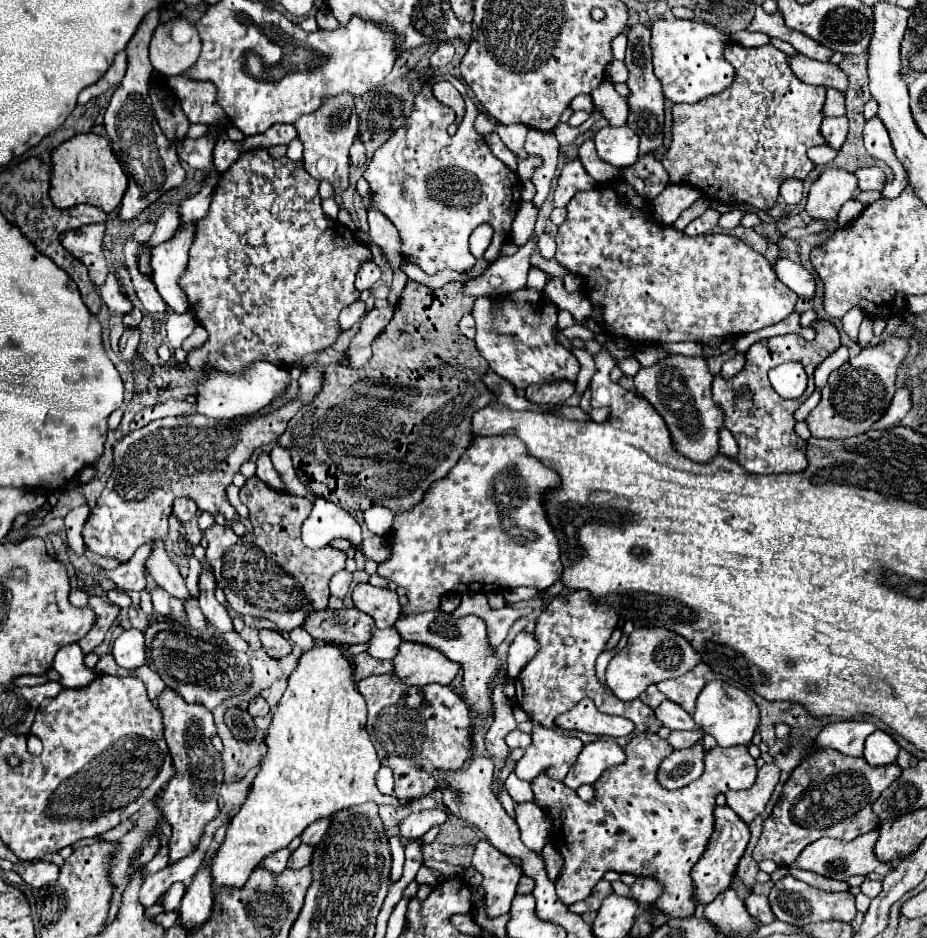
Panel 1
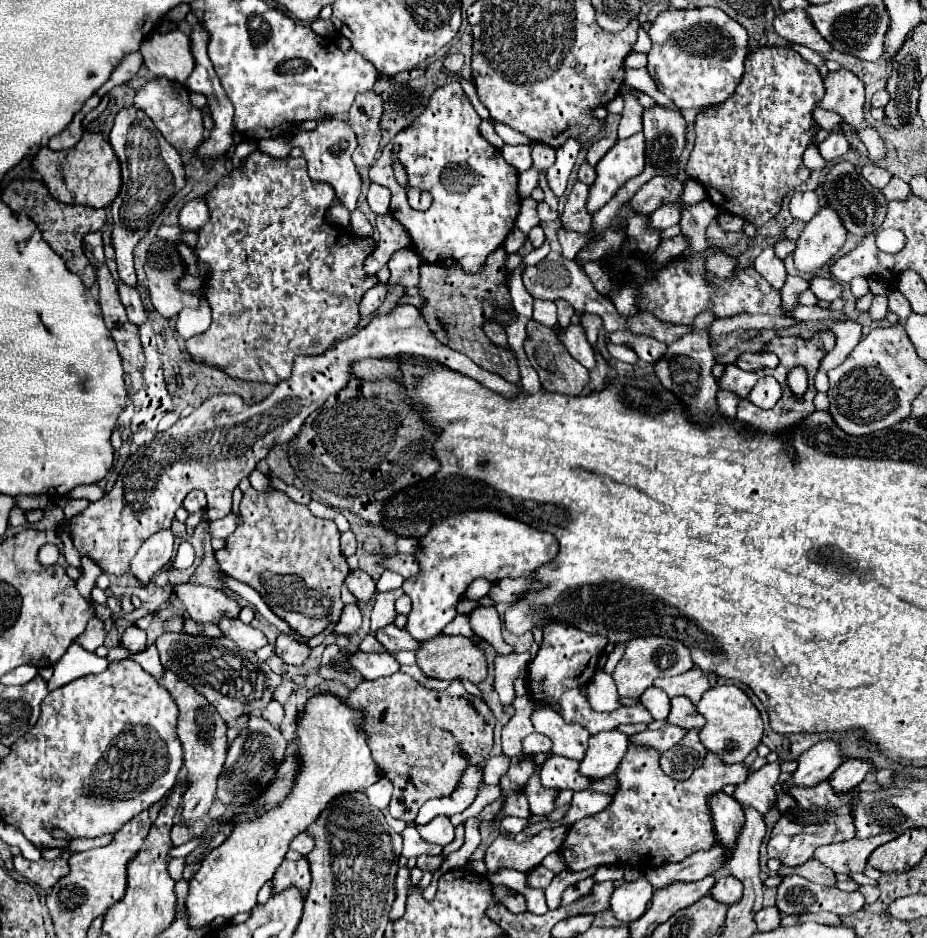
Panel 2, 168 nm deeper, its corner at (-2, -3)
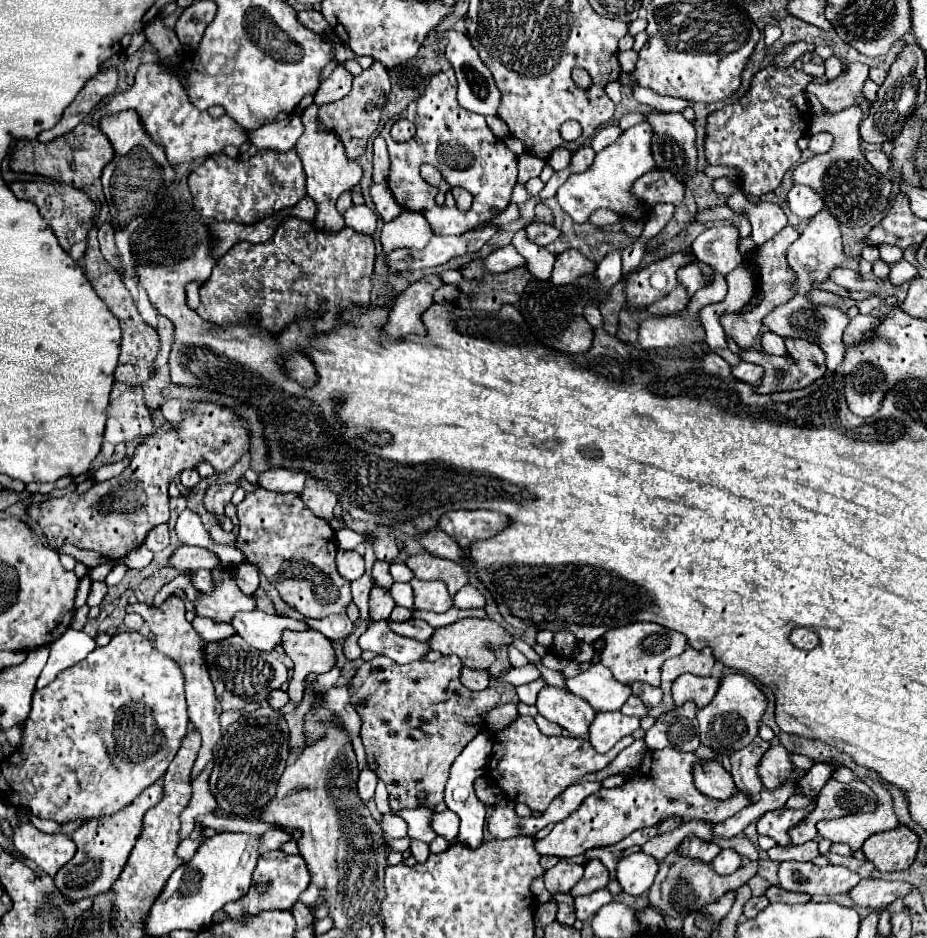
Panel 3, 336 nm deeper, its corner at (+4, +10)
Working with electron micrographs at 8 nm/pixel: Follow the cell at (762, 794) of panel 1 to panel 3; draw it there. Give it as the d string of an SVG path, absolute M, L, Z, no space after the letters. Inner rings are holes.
M771 745L761 759L761 779L767 789L775 789L795 773L791 753L783 745Z

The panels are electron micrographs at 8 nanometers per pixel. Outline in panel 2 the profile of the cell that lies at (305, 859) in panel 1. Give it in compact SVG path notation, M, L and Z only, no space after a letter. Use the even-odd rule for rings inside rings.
M299 858L295 862L283 860L279 870L273 876L273 890L279 892L287 886L297 886L301 892L307 892L311 884L311 874L309 874L309 864L307 858Z

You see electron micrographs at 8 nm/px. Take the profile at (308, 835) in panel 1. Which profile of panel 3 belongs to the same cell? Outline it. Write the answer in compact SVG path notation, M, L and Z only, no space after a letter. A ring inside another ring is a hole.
M269 831L269 833L263 833L261 839L259 839L259 851L265 853L265 851L273 851L273 849L279 849L285 841L289 841L291 835L283 833L283 831Z

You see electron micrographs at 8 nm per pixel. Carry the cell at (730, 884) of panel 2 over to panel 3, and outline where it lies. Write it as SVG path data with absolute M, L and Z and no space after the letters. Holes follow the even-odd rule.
M721 849L719 855L713 859L711 867L721 875L729 875L741 867L741 857L735 849Z

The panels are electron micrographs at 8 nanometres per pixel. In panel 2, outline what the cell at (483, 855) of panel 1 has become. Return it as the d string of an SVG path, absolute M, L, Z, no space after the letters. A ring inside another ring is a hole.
M565 826L561 828L545 828L539 834L531 836L527 842L515 842L513 836L501 834L485 852L483 862L489 874L495 874L503 868L511 868L517 872L529 872L531 868L539 866L541 860L551 854L559 852L561 842L567 836Z

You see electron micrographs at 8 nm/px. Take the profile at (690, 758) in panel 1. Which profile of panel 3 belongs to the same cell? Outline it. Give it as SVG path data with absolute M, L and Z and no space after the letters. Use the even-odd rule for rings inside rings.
M687 701L683 705L673 707L673 711L661 715L655 725L647 731L645 743L649 749L681 749L695 751L699 747L697 733L697 705Z

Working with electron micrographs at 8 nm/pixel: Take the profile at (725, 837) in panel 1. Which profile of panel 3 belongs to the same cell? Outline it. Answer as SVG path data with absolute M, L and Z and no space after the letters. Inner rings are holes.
M701 759L699 763L695 763L693 779L695 779L695 787L713 799L731 797L735 789L731 773L725 771L717 759Z

